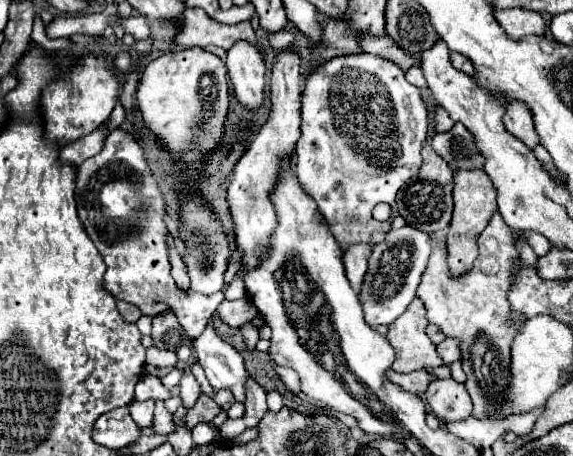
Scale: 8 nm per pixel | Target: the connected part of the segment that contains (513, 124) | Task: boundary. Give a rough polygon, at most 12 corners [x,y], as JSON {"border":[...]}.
{"border":[[512,102],[504,126],[528,148],[540,138],[524,102]]}

